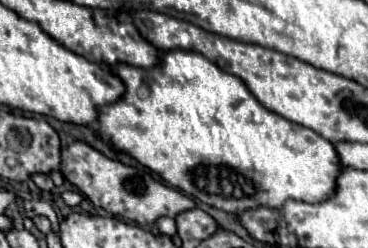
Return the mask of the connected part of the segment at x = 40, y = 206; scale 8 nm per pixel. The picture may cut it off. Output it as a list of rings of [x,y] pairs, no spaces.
[[[42,199],[22,200],[25,206],[26,216],[33,219],[36,215],[46,216],[51,224],[52,230],[59,231],[59,222],[52,206]]]

